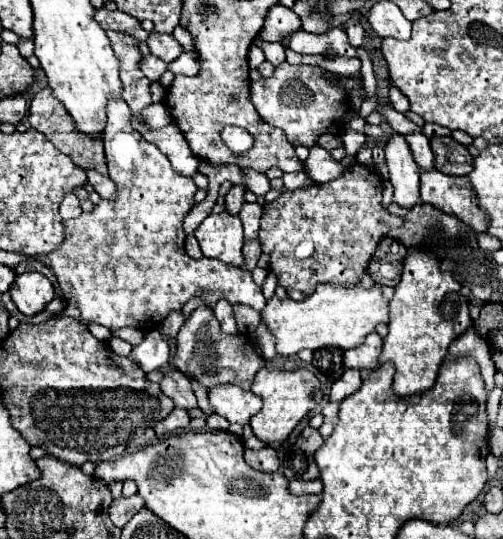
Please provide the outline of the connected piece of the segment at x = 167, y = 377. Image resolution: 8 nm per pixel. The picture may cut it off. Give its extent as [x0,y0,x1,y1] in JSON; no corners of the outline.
[159,364,197,408]

